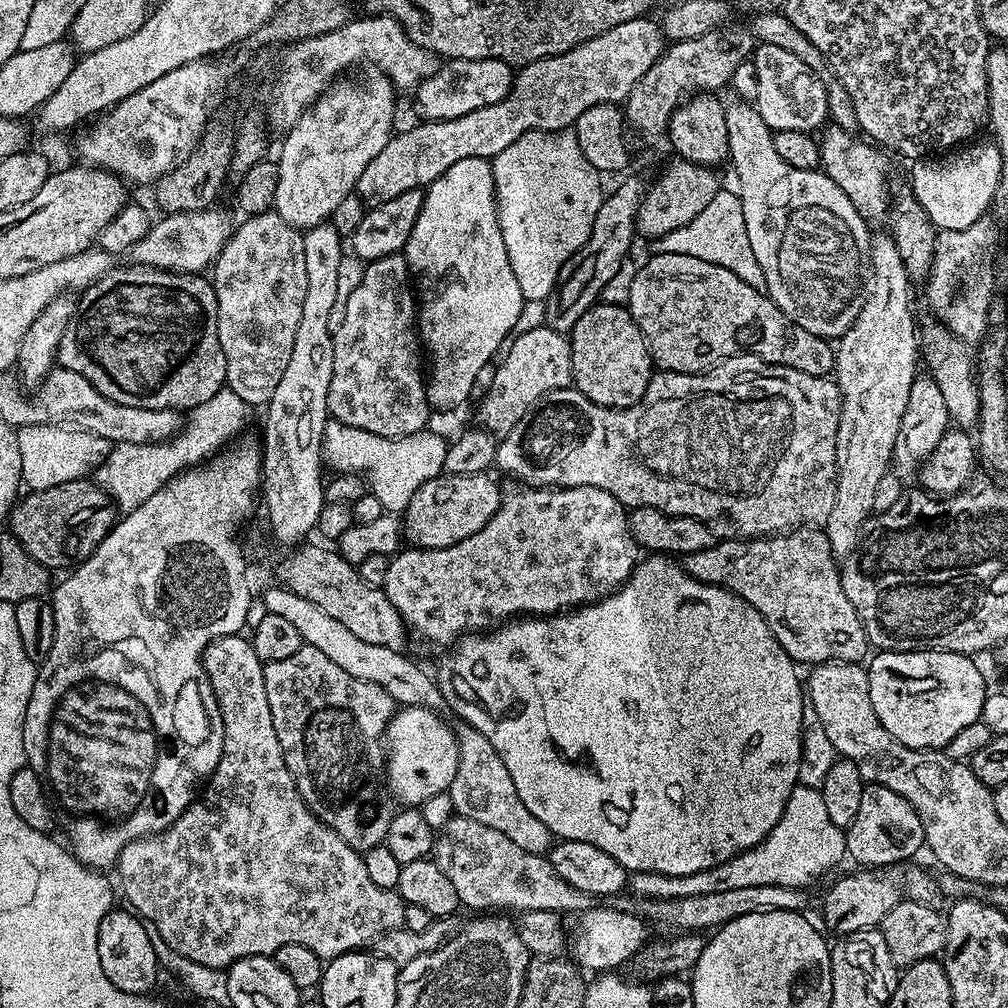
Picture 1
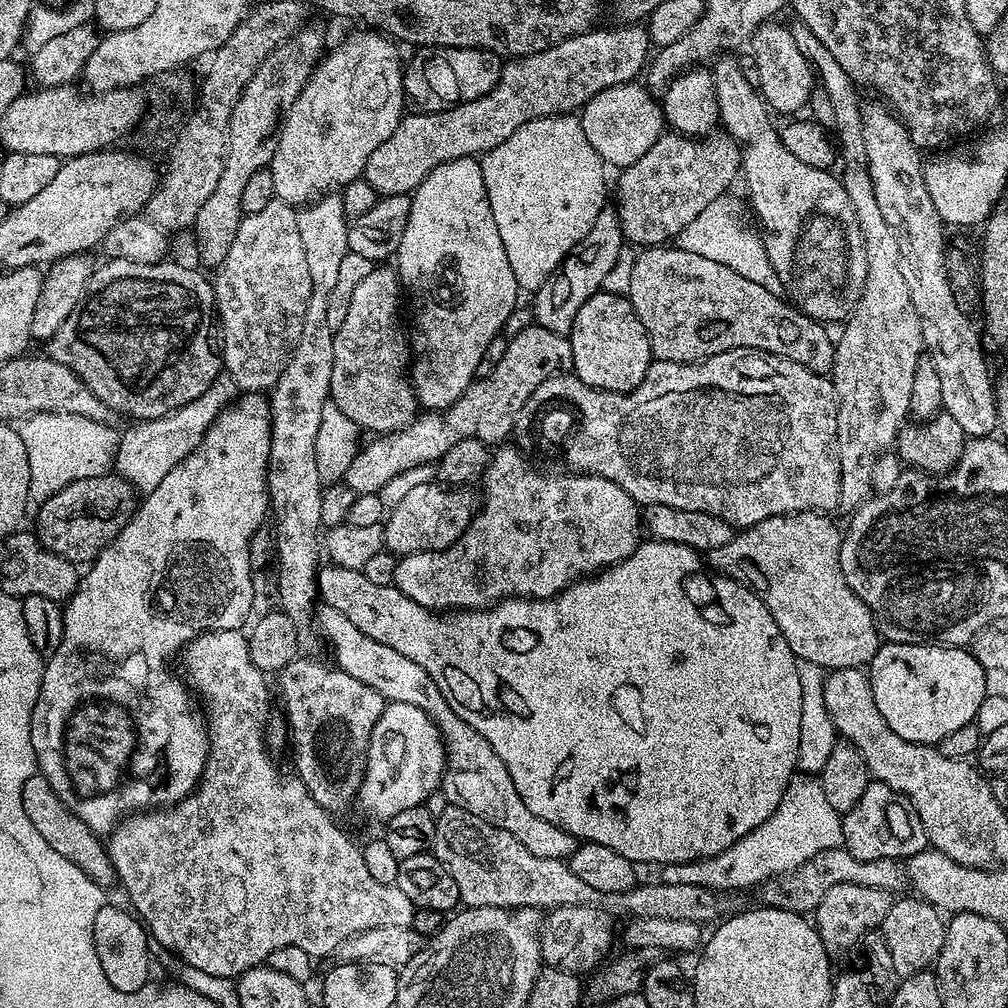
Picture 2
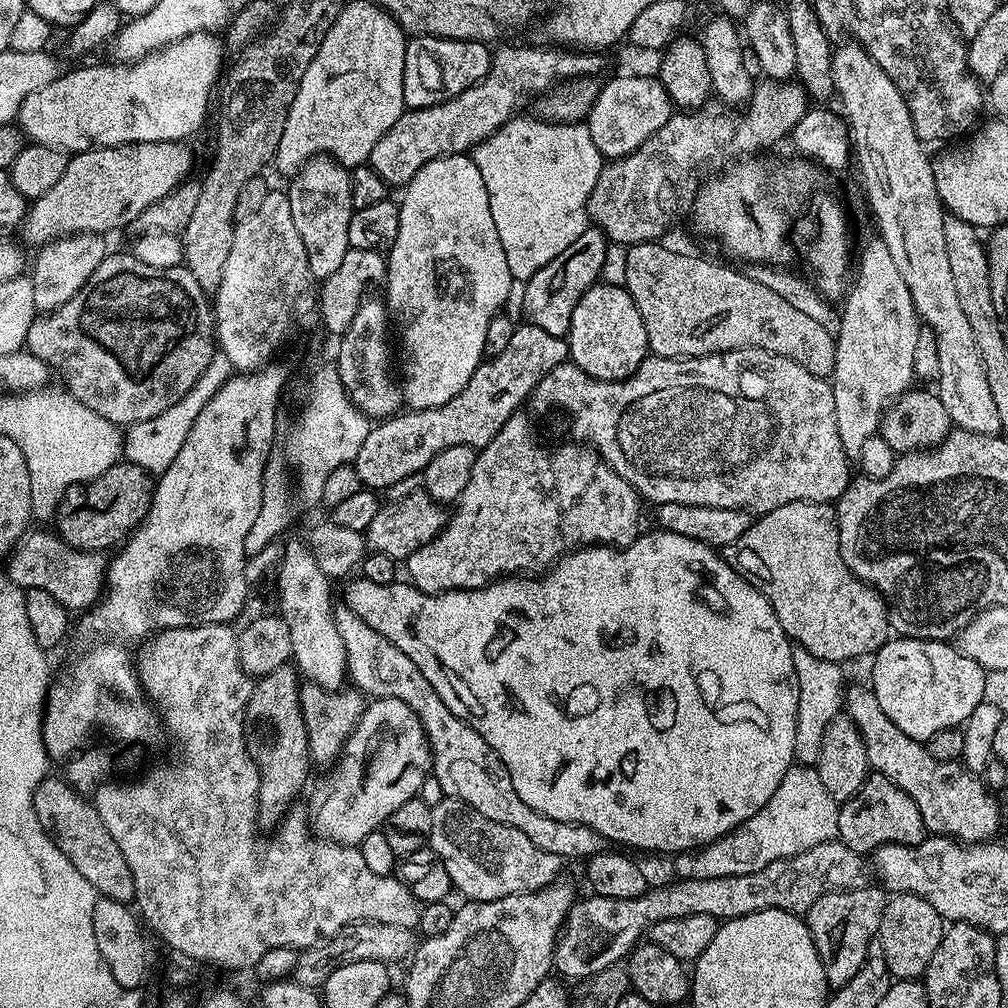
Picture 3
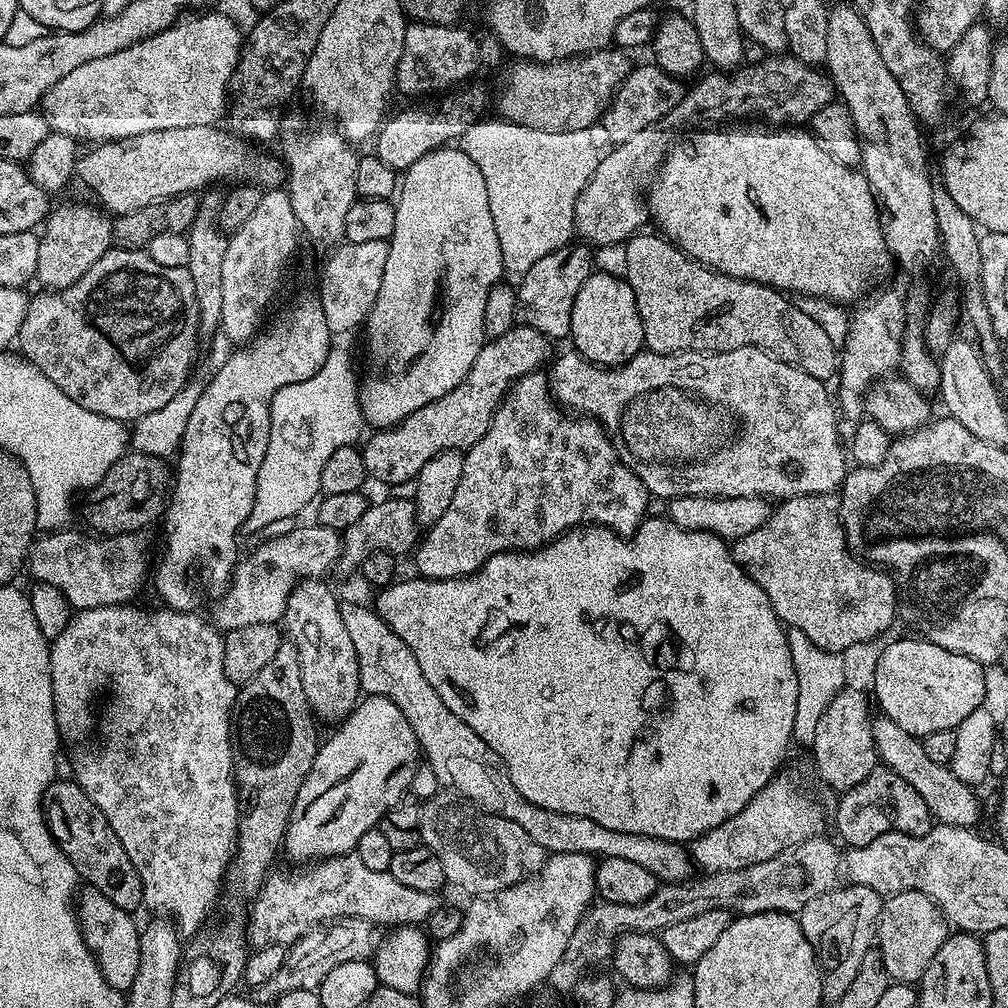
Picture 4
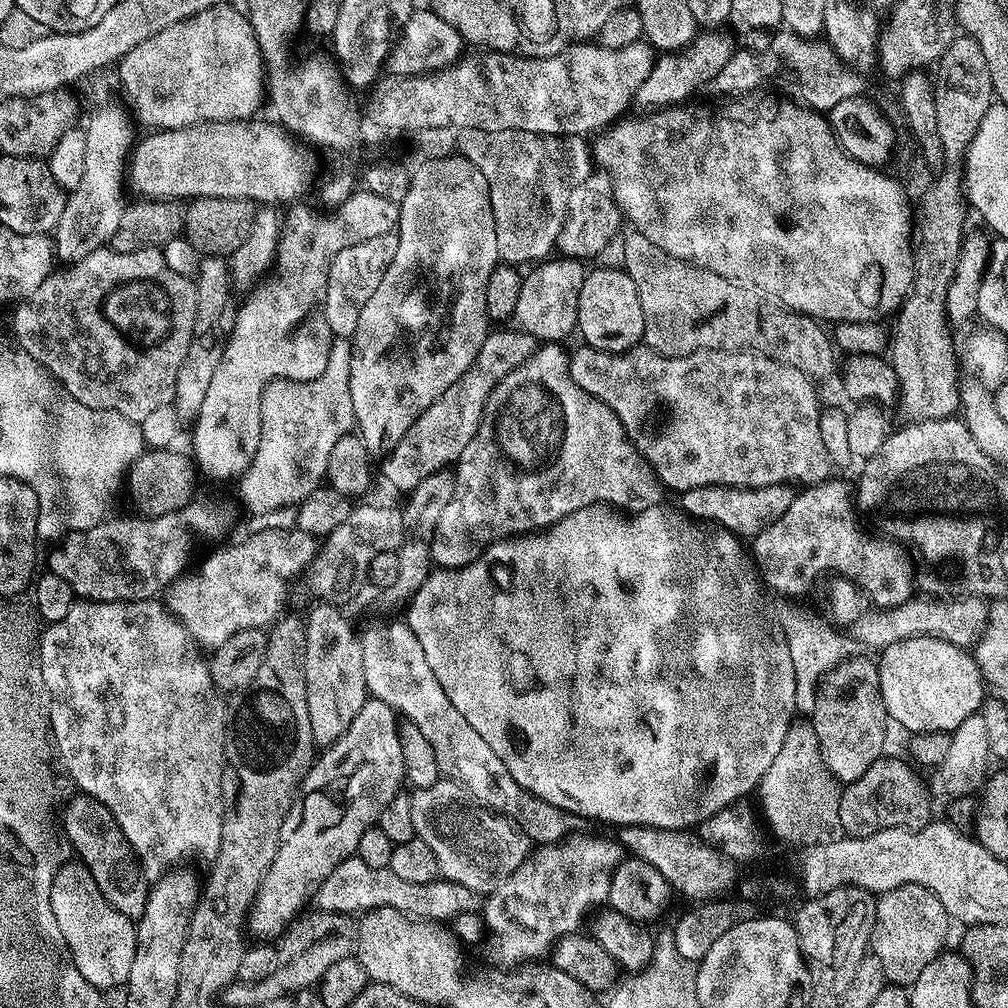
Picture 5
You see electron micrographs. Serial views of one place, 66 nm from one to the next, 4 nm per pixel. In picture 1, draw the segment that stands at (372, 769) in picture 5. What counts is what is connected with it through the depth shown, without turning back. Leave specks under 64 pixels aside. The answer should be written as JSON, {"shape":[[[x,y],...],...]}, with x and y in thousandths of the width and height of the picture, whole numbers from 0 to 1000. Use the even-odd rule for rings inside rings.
{"shape":[[[404,700],[398,701],[393,709],[389,711],[385,717],[385,724],[383,727],[383,782],[390,786],[401,800],[418,800],[423,797],[425,793],[431,792],[439,786],[443,786],[446,776],[450,776],[450,768],[454,764],[454,736],[452,735],[452,723],[446,717],[440,715],[441,711],[435,706],[428,706],[426,702],[406,702]]]}

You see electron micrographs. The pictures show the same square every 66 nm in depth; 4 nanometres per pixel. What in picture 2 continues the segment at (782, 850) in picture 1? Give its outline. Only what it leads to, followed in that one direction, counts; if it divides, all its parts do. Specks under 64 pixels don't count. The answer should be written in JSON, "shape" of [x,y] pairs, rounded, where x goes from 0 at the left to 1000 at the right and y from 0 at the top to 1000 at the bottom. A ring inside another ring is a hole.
{"shape":[[[791,768],[780,780],[772,804],[756,815],[744,827],[732,831],[728,839],[720,839],[707,849],[695,853],[686,853],[680,857],[658,858],[658,876],[691,877],[697,881],[711,883],[738,883],[758,878],[762,873],[790,864],[798,856],[804,855],[810,847],[832,841],[837,835],[837,814],[835,808],[823,800],[815,785],[813,773],[809,770]]]}

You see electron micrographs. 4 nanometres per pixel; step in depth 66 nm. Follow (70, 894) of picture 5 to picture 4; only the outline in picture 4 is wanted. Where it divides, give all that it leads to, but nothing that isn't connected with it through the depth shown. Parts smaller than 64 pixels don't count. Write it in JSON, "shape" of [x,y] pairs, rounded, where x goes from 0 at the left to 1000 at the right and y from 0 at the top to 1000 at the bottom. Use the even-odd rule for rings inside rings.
{"shape":[[[87,879],[84,882],[84,885],[82,882],[77,889],[77,912],[85,938],[90,942],[105,974],[130,974],[133,966],[137,966],[140,922],[137,917],[135,921],[134,915],[131,914],[132,906],[113,899],[113,895],[109,895],[109,891],[102,889],[96,881]]]}

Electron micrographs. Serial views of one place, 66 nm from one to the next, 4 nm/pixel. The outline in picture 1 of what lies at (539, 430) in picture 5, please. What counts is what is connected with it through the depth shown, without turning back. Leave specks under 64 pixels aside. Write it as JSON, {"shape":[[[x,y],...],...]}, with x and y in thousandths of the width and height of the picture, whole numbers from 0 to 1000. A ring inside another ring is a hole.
{"shape":[[[508,478],[505,484],[501,483],[499,485],[494,506],[486,514],[486,518],[482,518],[482,522],[478,522],[478,526],[474,526],[474,530],[466,530],[466,534],[458,534],[458,538],[454,538],[450,542],[442,542],[441,544],[415,544],[409,542],[404,546],[398,546],[388,553],[387,565],[383,565],[381,588],[391,597],[391,601],[401,615],[402,620],[412,630],[414,627],[419,634],[426,635],[429,639],[444,639],[440,641],[451,640],[452,636],[461,629],[488,625],[509,613],[519,612],[521,609],[527,609],[532,613],[543,613],[559,608],[561,605],[570,605],[580,599],[588,599],[590,595],[595,595],[599,591],[606,591],[611,584],[620,579],[637,555],[637,545],[632,540],[629,530],[625,530],[623,508],[619,501],[613,498],[613,494],[609,494],[601,486],[593,486],[589,482],[529,484],[527,480],[519,478]]]}

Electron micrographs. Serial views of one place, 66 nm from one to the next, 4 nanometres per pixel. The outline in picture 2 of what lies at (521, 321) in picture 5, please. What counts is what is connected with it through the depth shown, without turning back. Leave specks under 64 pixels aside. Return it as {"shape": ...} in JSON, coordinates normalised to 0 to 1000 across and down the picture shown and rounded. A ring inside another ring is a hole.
{"shape":[[[614,209],[595,210],[593,216],[589,216],[589,224],[585,224],[585,232],[581,232],[581,236],[577,236],[577,240],[573,240],[573,244],[565,248],[565,252],[556,261],[552,271],[527,295],[529,318],[537,325],[550,327],[550,331],[563,333],[573,308],[577,308],[577,300],[596,289],[601,272],[609,264],[610,257],[620,244]]]}

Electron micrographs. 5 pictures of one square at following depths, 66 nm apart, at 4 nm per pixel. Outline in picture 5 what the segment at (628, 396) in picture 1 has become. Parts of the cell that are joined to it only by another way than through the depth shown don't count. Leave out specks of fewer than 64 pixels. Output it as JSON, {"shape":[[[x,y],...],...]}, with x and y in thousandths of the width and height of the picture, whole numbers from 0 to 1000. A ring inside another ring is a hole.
{"shape":[[[588,265],[580,273],[577,280],[577,288],[573,292],[573,315],[571,323],[573,333],[578,340],[589,347],[598,349],[624,349],[626,345],[632,344],[639,336],[639,316],[637,315],[637,300],[633,300],[633,284],[629,284],[629,276],[620,270],[618,266],[596,266]]]}

